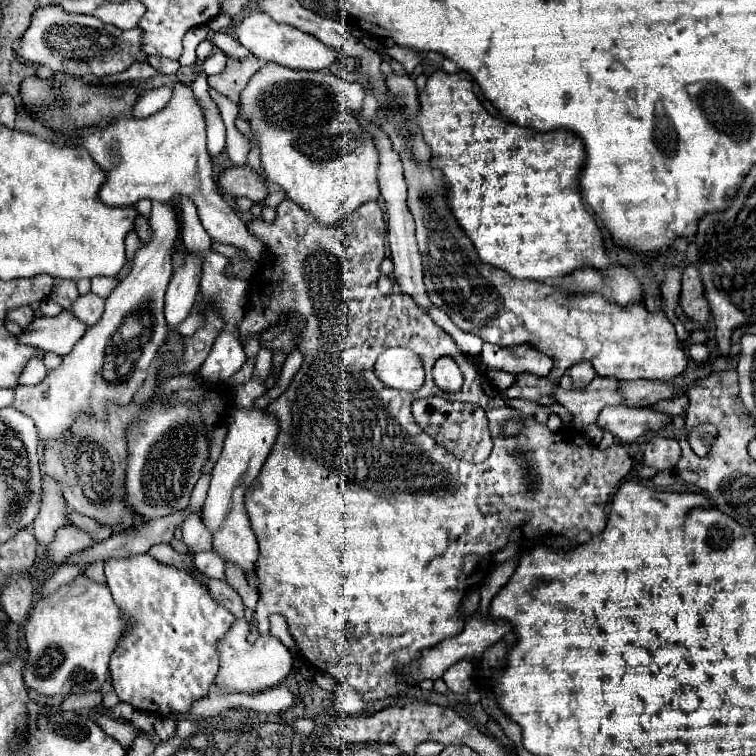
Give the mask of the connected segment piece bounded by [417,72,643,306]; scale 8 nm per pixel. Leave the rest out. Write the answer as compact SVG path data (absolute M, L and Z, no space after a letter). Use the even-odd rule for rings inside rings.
M435 72L429 76L425 90L419 96L421 112L417 122L425 142L433 150L431 164L439 168L449 184L447 200L459 226L471 238L479 258L491 266L525 280L557 280L573 274L579 268L597 268L609 278L609 298L625 306L639 298L641 284L629 268L621 268L605 256L601 230L593 214L587 212L579 194L579 174L585 166L585 148L579 136L571 130L535 132L521 128L501 118L491 116L473 94L473 84L459 74Z

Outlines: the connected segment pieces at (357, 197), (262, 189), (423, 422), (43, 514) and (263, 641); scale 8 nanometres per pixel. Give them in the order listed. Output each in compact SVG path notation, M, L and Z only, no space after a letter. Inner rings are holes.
M277 64L263 66L241 92L239 116L251 122L259 138L261 164L265 178L287 192L303 210L311 212L321 224L337 224L345 214L359 208L359 204L379 200L379 154L375 142L359 126L359 110L363 106L363 86L345 82L333 74L291 70Z
M247 164L225 170L217 182L224 193L234 197L245 196L251 202L263 202L265 196L269 194L267 182L263 182L263 178Z
M425 398L413 404L413 416L417 424L437 442L447 448L447 452L455 454L467 462L483 462L491 454L491 434L487 430L487 416L481 406L473 404L457 404L445 398Z
M43 480L43 504L33 522L33 534L37 542L47 546L53 540L55 530L63 524L67 524L67 508L63 504L59 484L55 480Z
M243 618L243 620L237 620L231 626L231 630L225 634L225 638L217 644L219 672L215 676L215 684L229 694L233 692L255 694L255 692L273 688L289 674L293 666L293 658L289 650L277 638L267 634L267 636L257 636L255 642L249 642L249 634L251 634L251 624Z

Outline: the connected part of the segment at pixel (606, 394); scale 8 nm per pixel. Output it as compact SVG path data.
M595 376L583 392L565 392L563 388L555 388L553 398L557 398L557 402L573 414L577 428L583 424L593 424L603 408L623 404L619 380L601 376Z

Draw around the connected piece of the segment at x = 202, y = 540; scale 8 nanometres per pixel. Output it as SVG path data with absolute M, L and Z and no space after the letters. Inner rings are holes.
M197 514L187 516L187 520L181 526L183 530L183 542L193 550L193 552L203 552L203 550L211 550L213 538L211 532L201 524Z

